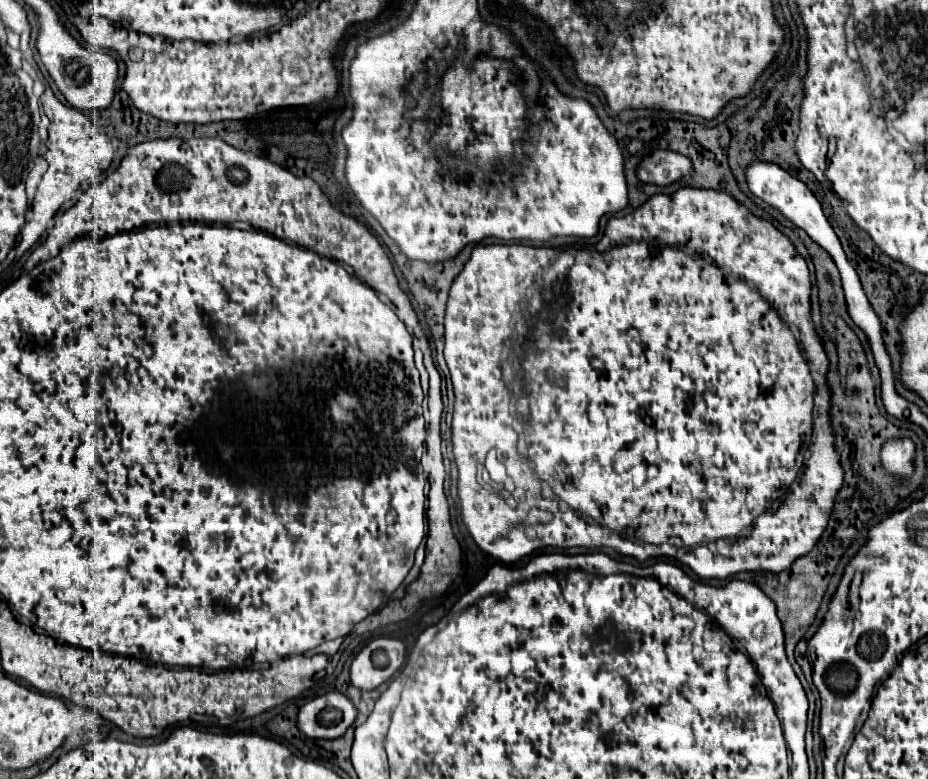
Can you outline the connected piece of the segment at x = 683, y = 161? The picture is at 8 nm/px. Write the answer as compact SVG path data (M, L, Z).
M656 149L638 165L638 179L652 185L670 185L686 175L692 175L692 161L674 151Z

